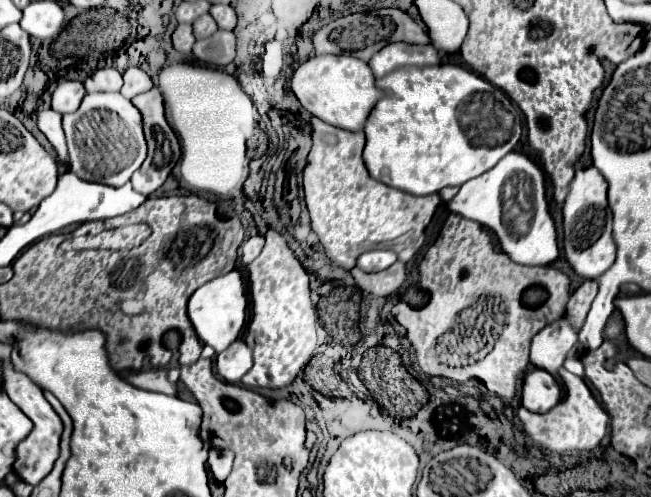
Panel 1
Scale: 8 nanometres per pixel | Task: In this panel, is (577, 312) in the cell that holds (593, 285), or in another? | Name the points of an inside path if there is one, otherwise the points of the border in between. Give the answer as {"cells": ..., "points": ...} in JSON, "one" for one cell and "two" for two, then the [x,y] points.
{"cells":"one","points":[[582,308]]}

